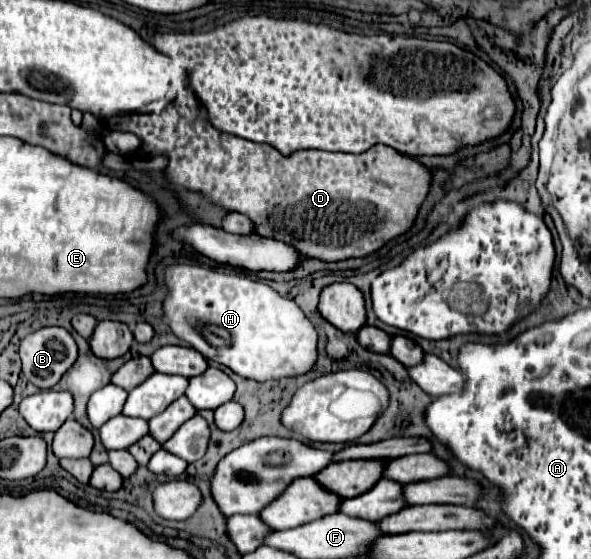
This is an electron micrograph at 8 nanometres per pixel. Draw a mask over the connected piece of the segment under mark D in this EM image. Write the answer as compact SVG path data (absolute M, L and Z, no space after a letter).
M190 88L184 90L160 114L124 114L116 116L112 122L116 130L130 130L138 136L141 147L137 156L147 158L168 154L170 162L164 174L170 182L190 190L202 190L224 208L246 214L254 222L256 234L288 242L308 258L338 262L346 258L364 258L380 250L386 242L412 228L422 202L430 194L432 172L416 158L404 156L390 146L376 144L362 154L300 150L292 156L282 156L268 144L256 144L216 130L208 120L208 112Z

